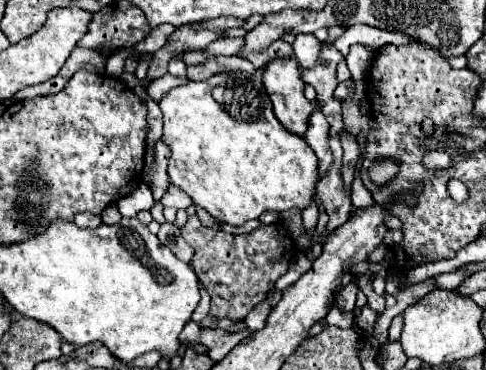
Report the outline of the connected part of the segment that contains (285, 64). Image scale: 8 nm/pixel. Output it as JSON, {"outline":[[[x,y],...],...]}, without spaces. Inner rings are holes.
{"outline":[[[273,59],[267,63],[267,67],[263,69],[263,85],[267,89],[269,99],[273,101],[273,113],[279,119],[279,123],[289,129],[291,133],[303,137],[309,125],[309,115],[313,113],[313,103],[305,99],[303,95],[303,87],[305,83],[301,81],[301,73],[299,73],[299,65],[295,59]]]}

